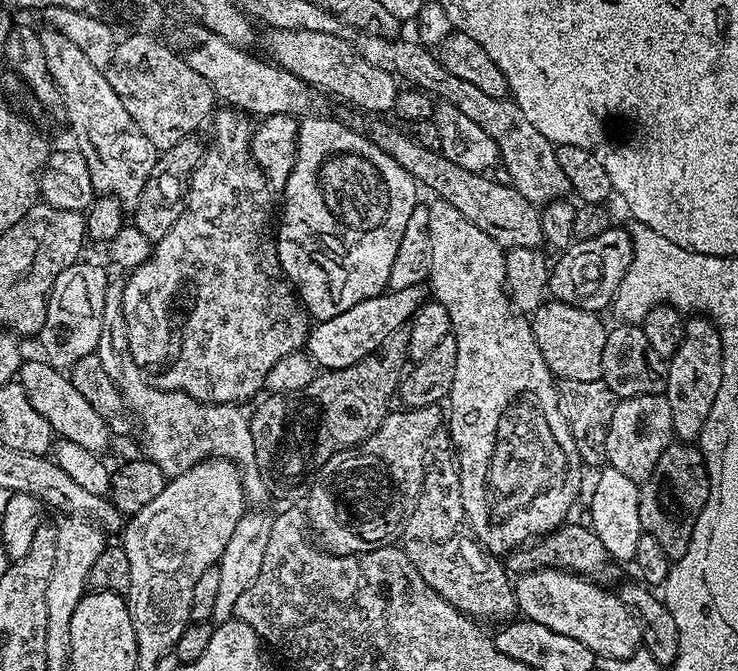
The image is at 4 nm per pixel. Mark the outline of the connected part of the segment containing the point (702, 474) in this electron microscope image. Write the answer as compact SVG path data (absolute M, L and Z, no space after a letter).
M675 442L658 458L658 466L642 484L638 514L645 535L658 539L658 544L671 561L680 560L689 545L695 522L710 494L707 461L695 443Z

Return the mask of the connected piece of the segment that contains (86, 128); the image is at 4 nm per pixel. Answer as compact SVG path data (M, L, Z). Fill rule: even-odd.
M55 26L39 33L42 61L59 96L58 104L64 107L64 120L72 131L75 147L86 157L86 166L90 166L90 182L94 182L94 190L101 197L113 197L124 206L135 205L139 196L144 194L144 187L156 165L158 149L150 143L145 129L138 127L130 114L126 114L126 106L122 106L122 98L114 94L114 86L110 86L107 75L86 58L70 38L63 37Z

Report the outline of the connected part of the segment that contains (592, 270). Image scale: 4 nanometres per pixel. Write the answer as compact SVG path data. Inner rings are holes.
M608 227L594 238L576 240L559 253L551 265L547 291L551 299L600 314L616 296L619 284L626 277L632 258L632 240L627 227Z

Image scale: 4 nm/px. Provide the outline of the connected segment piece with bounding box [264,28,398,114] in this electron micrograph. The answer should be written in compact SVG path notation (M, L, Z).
M274 28L265 31L264 48L268 51L267 59L277 68L284 68L290 74L297 76L302 83L313 89L321 88L332 96L341 96L348 104L361 108L364 112L376 112L372 114L388 114L392 111L394 98L398 91L397 77L391 72L370 66L366 58L355 47L352 48L343 40L343 35L322 34L318 30L282 30Z

